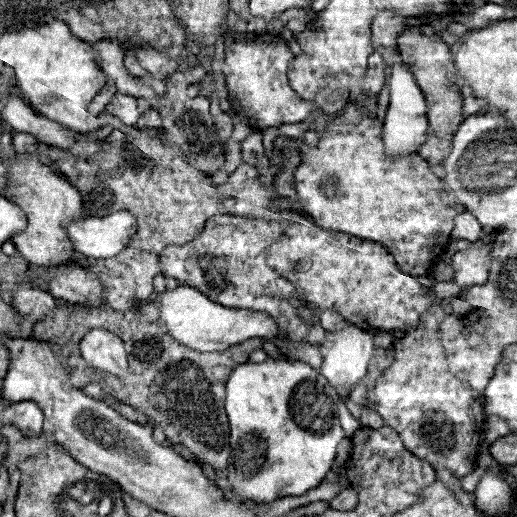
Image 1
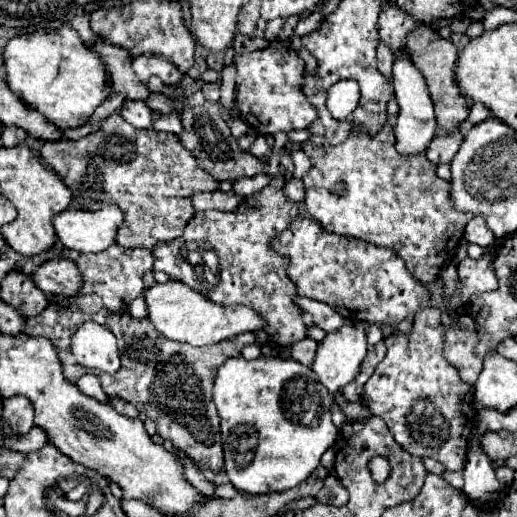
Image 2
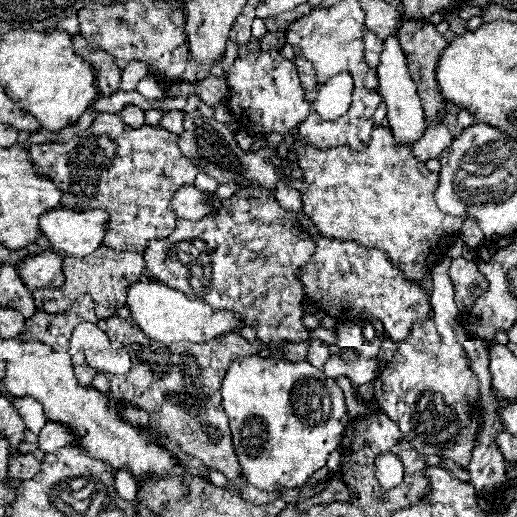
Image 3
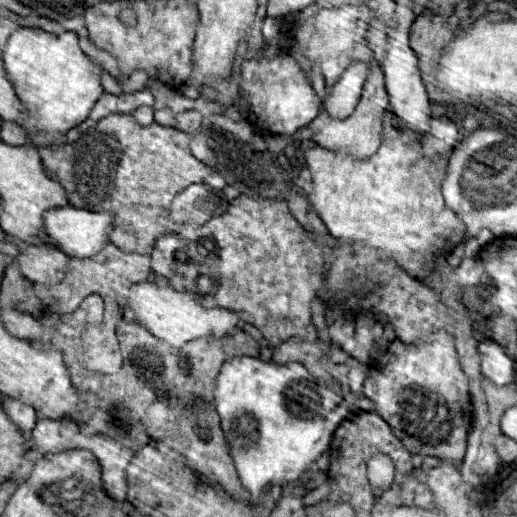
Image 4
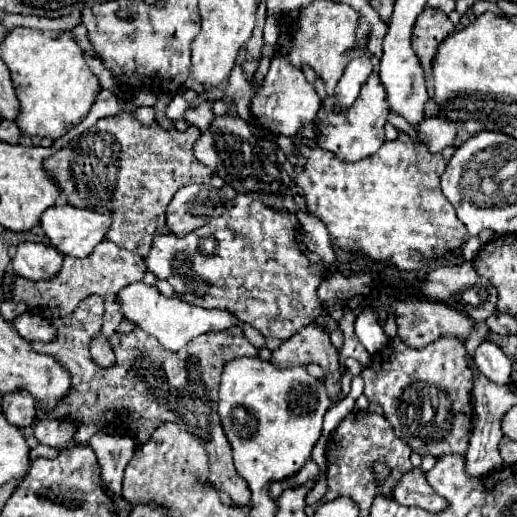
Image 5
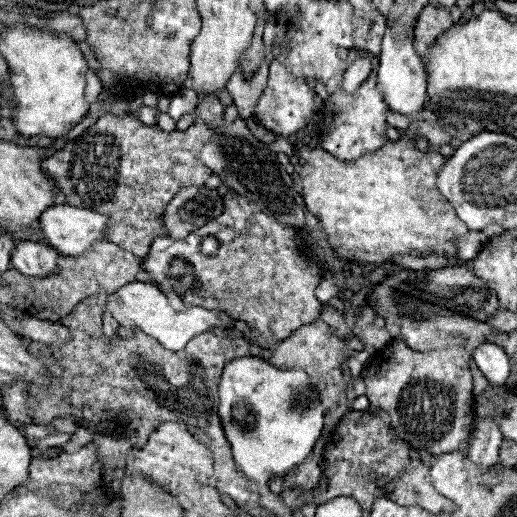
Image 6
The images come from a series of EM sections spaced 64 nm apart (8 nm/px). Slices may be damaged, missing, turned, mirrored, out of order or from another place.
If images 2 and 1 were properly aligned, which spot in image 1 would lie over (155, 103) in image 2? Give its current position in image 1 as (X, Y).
(145, 98)

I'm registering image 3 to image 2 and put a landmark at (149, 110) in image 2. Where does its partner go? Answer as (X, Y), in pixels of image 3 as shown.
(140, 110)

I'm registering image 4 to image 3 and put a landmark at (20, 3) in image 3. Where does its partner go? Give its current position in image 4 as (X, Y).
(29, 3)

